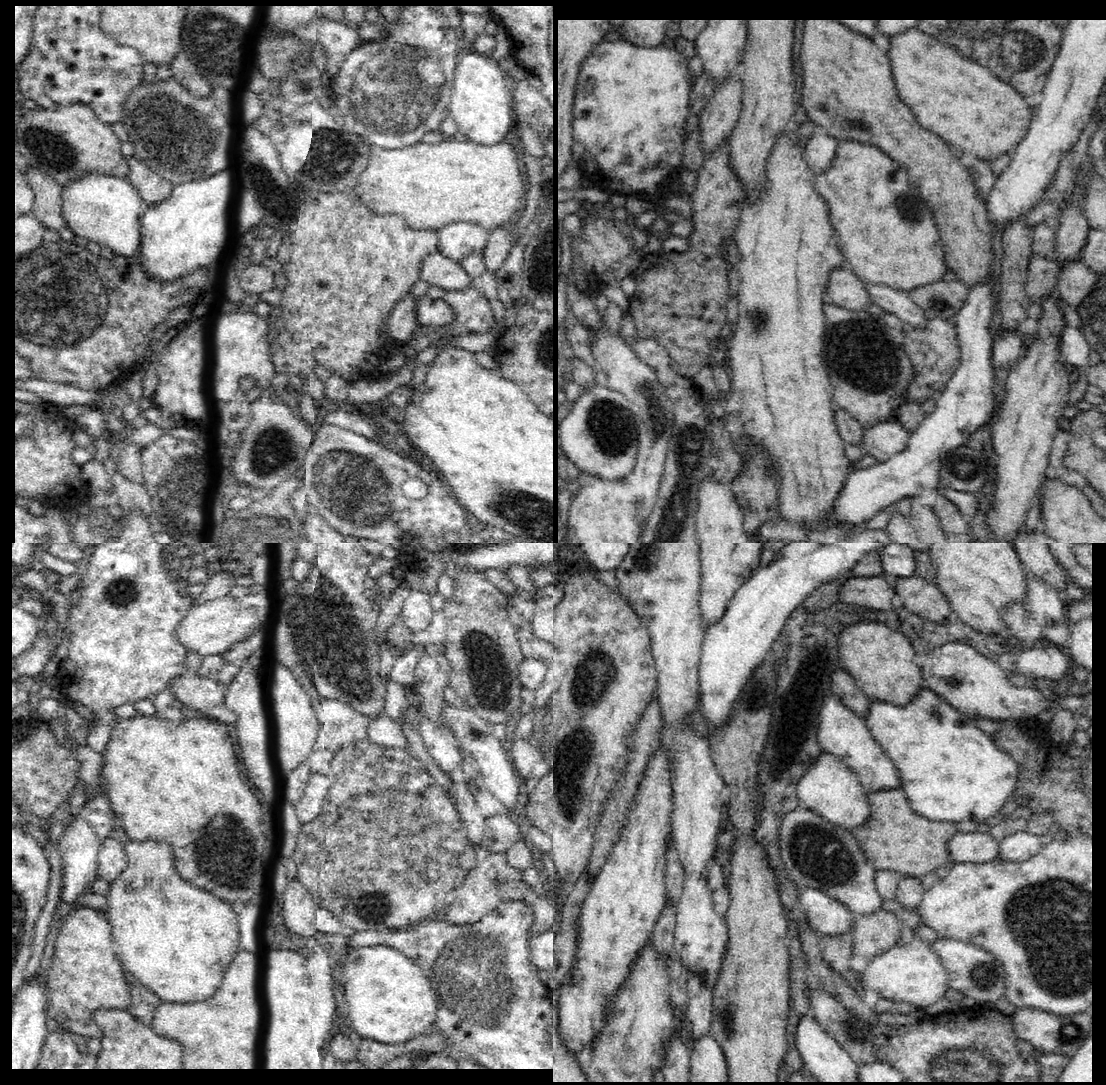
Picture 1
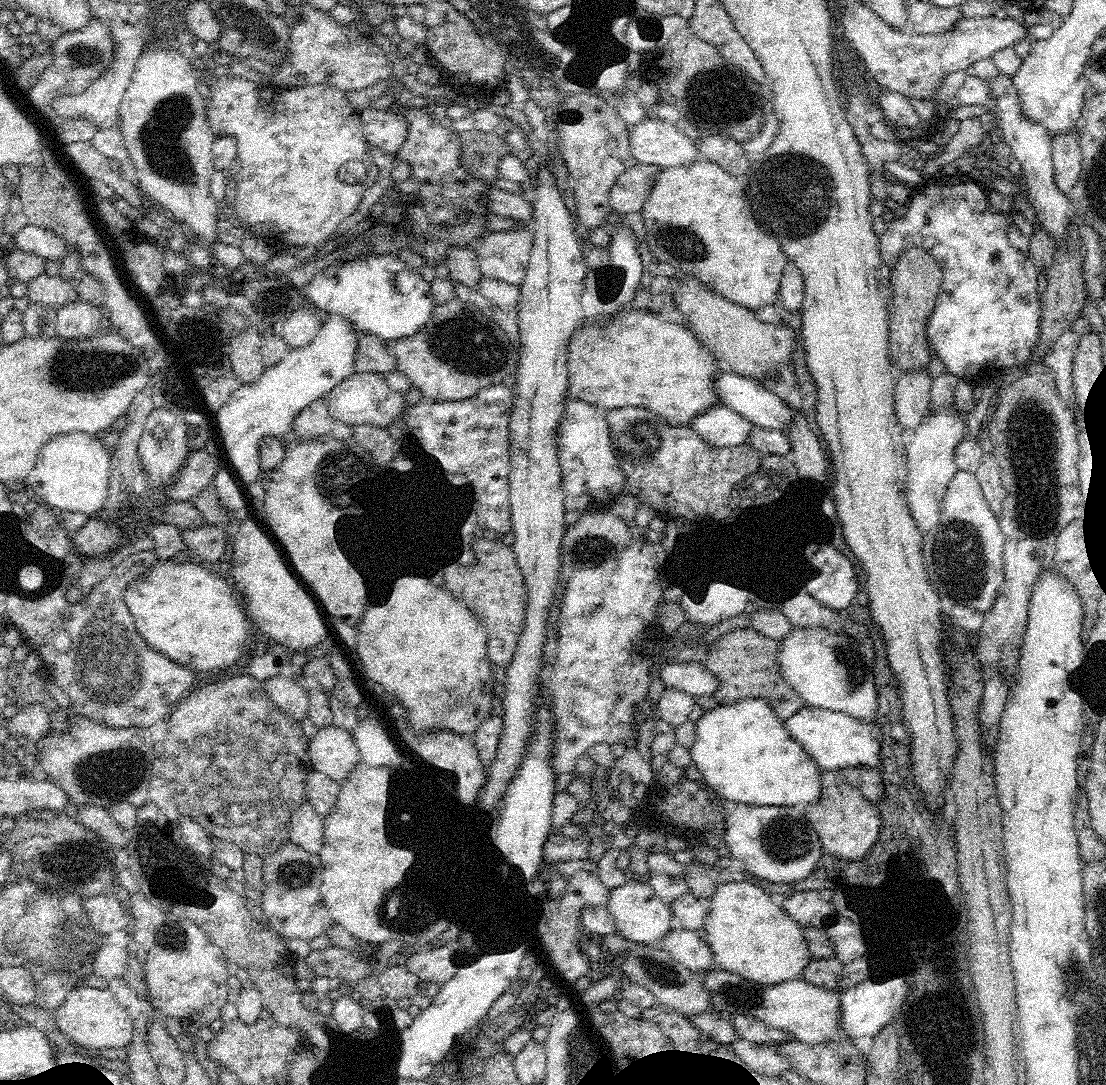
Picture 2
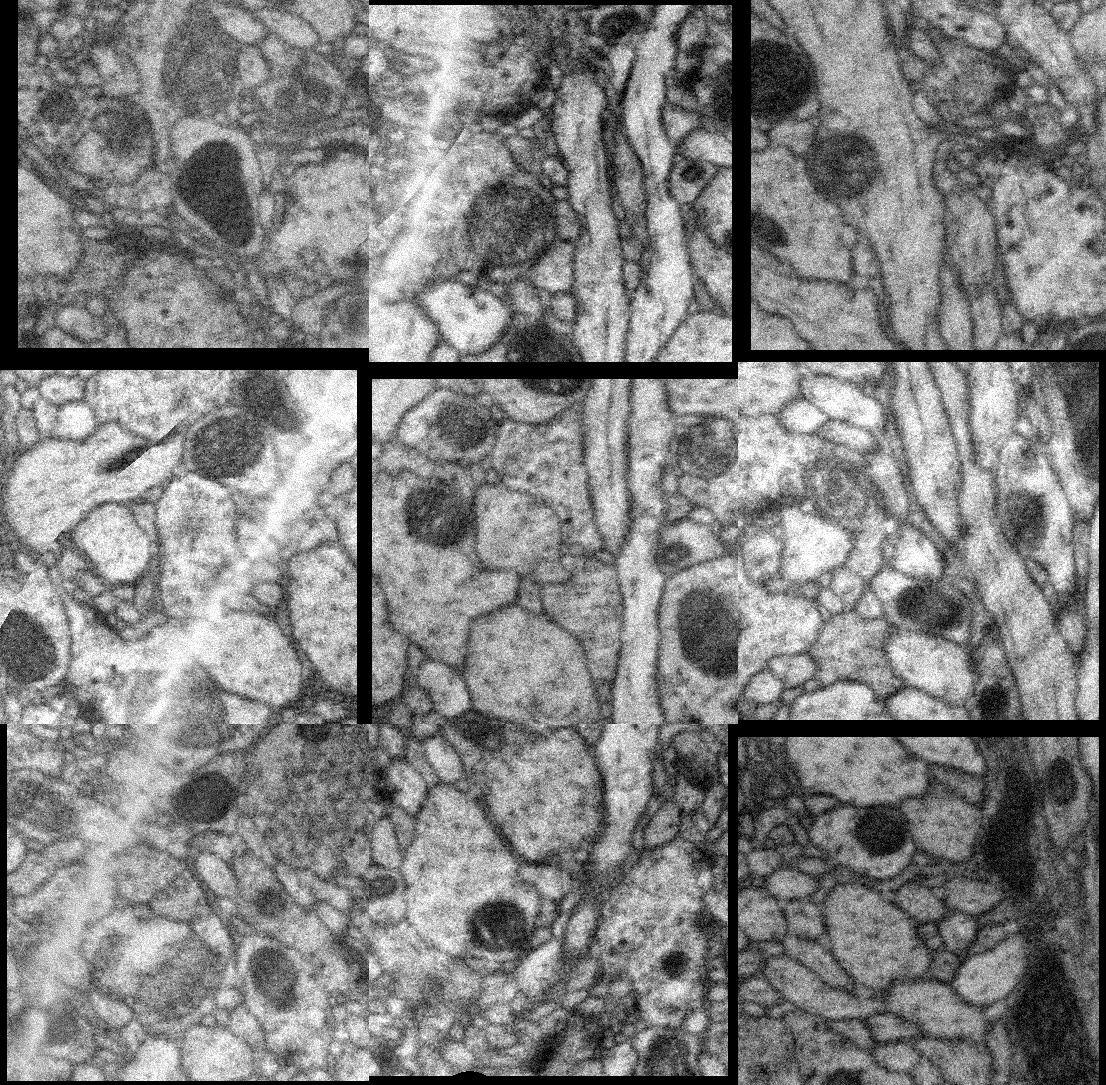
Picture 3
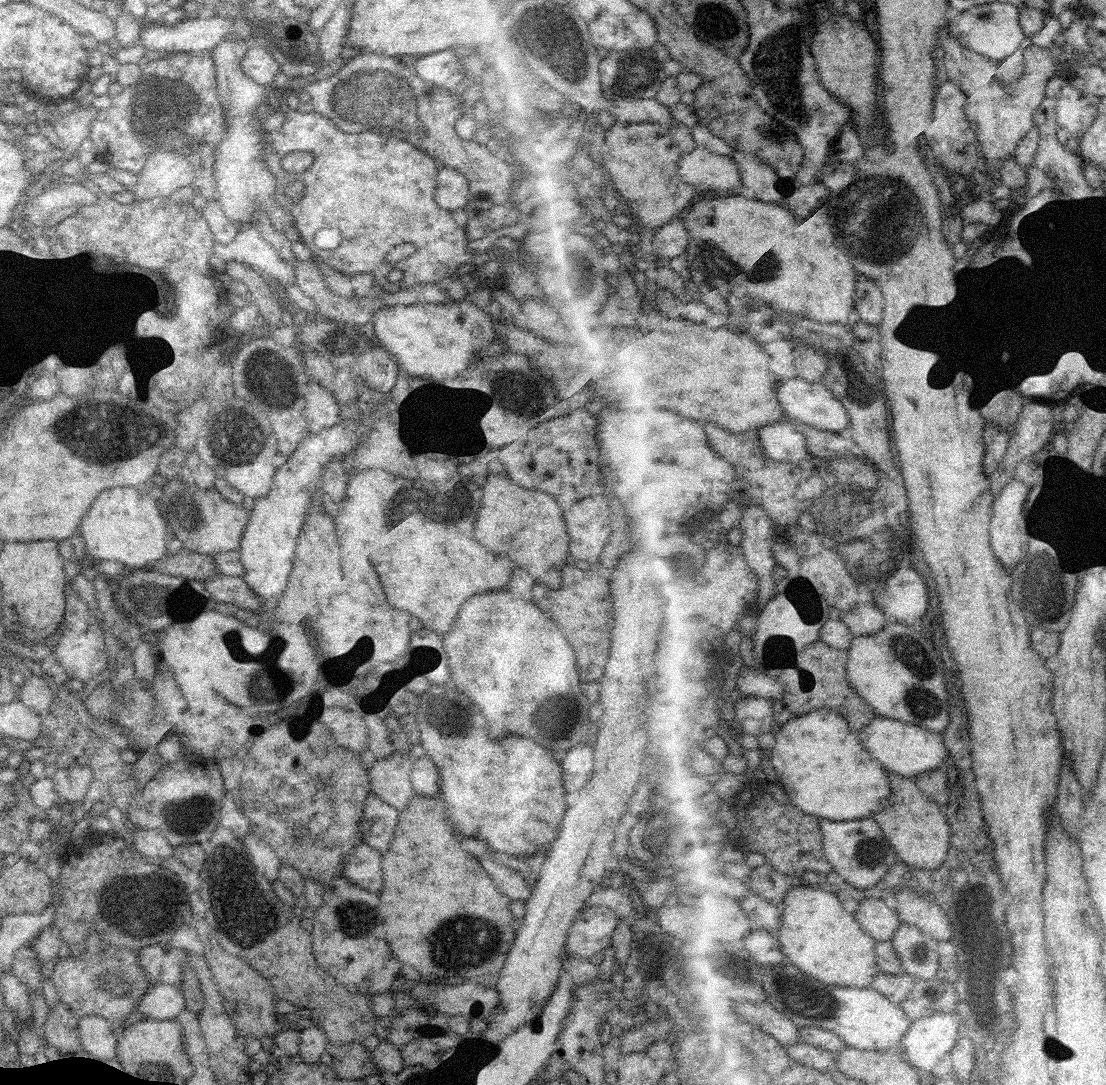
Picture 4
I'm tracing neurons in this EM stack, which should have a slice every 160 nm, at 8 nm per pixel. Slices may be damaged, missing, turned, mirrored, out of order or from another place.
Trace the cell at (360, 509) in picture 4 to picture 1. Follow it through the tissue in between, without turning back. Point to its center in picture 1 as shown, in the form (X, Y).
(237, 1056)

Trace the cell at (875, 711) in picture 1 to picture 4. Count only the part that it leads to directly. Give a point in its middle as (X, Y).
(823, 770)

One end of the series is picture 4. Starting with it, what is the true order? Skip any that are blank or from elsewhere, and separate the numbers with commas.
4, 2, 3, 1

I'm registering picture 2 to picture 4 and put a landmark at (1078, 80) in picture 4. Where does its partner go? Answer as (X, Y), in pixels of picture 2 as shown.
(992, 57)

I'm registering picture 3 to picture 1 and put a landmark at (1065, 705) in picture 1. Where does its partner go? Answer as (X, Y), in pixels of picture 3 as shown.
(774, 851)

